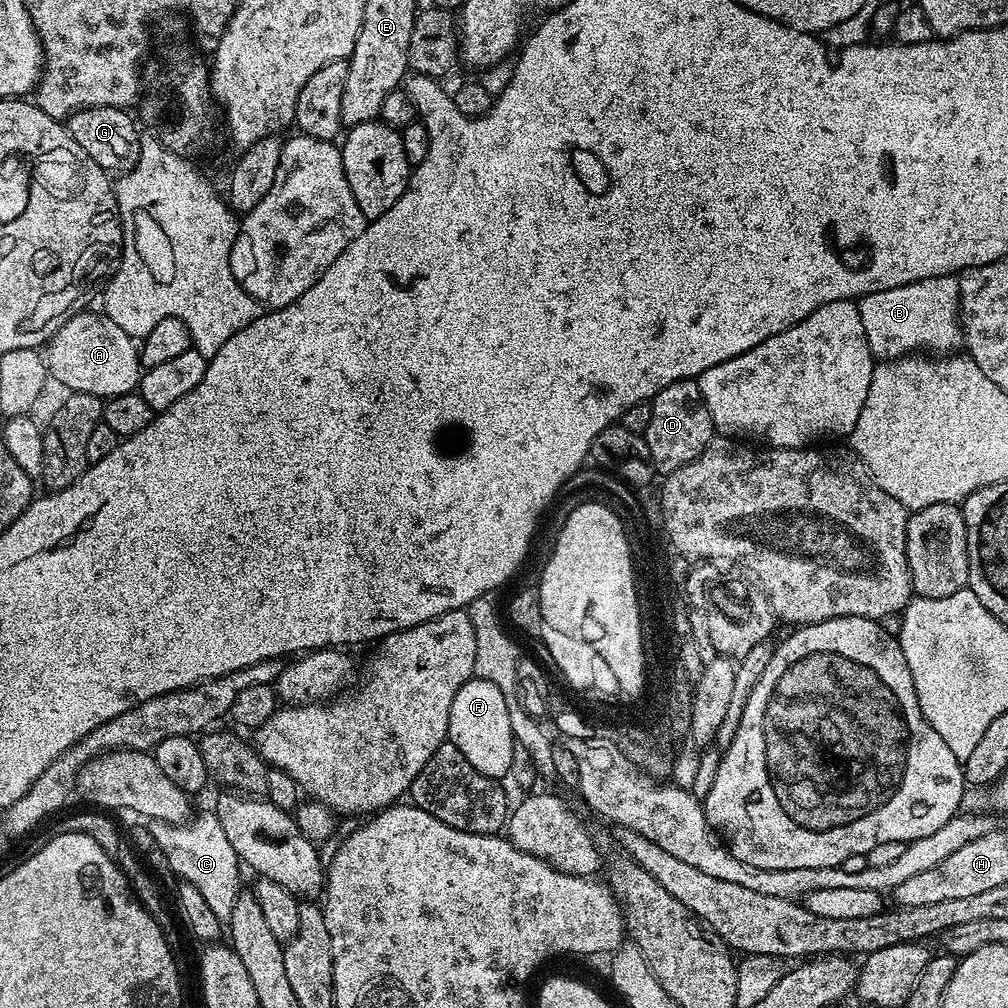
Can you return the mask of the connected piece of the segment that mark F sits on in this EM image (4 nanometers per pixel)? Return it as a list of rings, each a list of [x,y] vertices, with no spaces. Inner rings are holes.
[[[475,676],[459,688],[451,702],[447,718],[449,743],[484,777],[502,780],[511,773],[516,745],[510,728],[509,707],[507,697],[496,684]]]

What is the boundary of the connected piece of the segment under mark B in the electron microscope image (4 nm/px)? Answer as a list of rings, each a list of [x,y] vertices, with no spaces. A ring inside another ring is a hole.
[[[939,276],[910,282],[906,286],[894,286],[894,290],[878,290],[858,300],[860,318],[868,349],[877,361],[899,360],[909,354],[948,354],[962,340],[962,329],[958,319],[960,282],[956,276]]]

